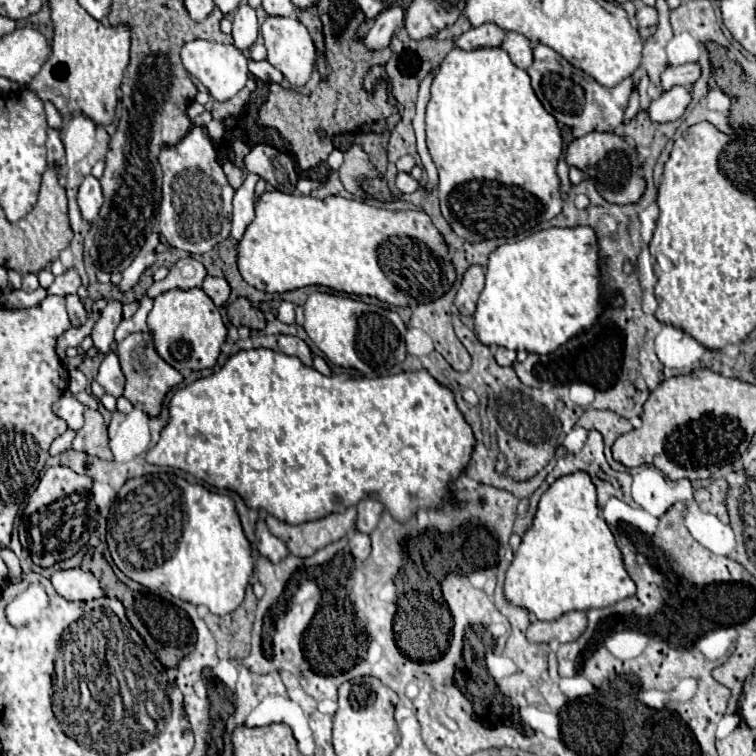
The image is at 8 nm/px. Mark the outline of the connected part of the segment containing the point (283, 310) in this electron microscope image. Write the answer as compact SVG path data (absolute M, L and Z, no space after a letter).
M282 302L278 308L278 320L284 324L294 324L295 306L292 302Z

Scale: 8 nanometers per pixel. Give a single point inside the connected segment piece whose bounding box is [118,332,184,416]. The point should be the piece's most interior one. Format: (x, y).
(148, 378)

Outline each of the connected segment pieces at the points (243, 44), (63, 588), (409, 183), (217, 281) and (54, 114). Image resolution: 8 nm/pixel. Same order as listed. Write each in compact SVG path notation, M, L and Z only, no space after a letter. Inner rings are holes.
M244 4L240 6L234 16L234 26L232 26L232 38L234 38L234 46L242 52L246 52L258 38L258 22L256 22L256 12Z
M82 568L58 570L50 582L54 590L66 600L96 600L104 596L104 590L100 588L94 574L84 572Z
M400 172L398 178L396 178L396 186L398 186L400 192L404 192L404 194L412 194L412 192L416 192L416 190L420 188L420 182L416 182L410 174Z
M206 276L206 280L202 282L202 290L210 296L210 300L216 306L222 306L228 296L230 296L230 286L224 278L214 278L214 276Z
M46 102L46 116L48 116L48 126L60 132L62 130L62 116L58 114L56 106L50 104L50 102Z

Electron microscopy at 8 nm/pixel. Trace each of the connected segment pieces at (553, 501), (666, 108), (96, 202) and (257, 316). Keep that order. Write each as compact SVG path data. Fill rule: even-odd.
M574 472L568 476L558 478L540 498L538 512L534 518L532 528L522 536L522 544L514 554L514 560L506 572L504 594L506 598L534 612L538 620L558 620L562 614L572 610L590 610L590 608L606 608L624 598L634 596L636 584L630 580L622 552L616 546L614 534L610 532L608 524L600 516L596 486L592 484L586 472Z
M674 86L670 90L666 90L660 98L656 98L652 104L650 104L650 120L652 122L672 122L672 120L678 120L684 110L688 108L692 96L690 96L690 90L684 88L684 86Z
M86 176L78 190L78 206L86 222L94 222L98 218L98 210L102 206L102 188L98 178Z
M238 298L232 304L228 304L226 312L228 312L230 322L236 328L246 326L246 328L252 328L252 330L262 330L266 326L264 314L258 308L254 308L246 298Z

